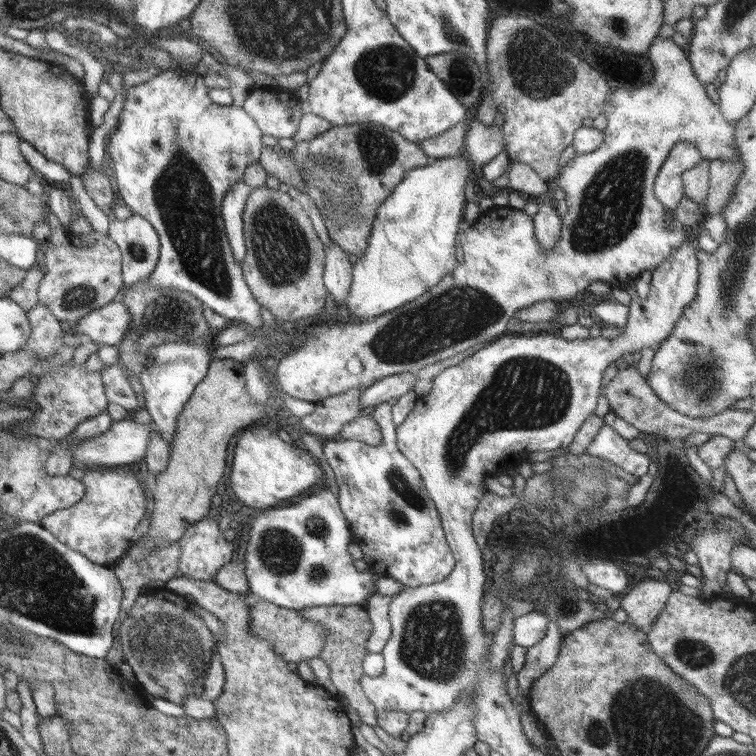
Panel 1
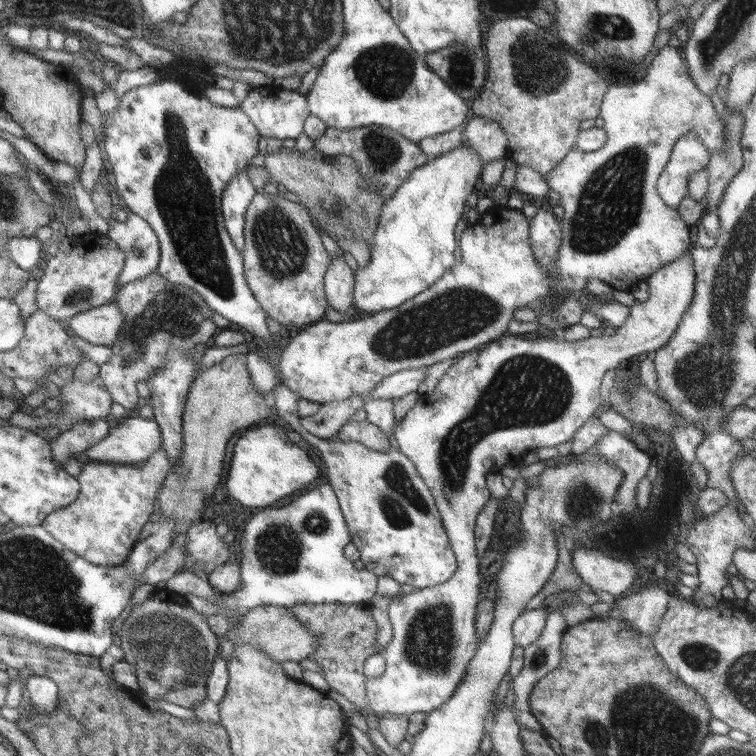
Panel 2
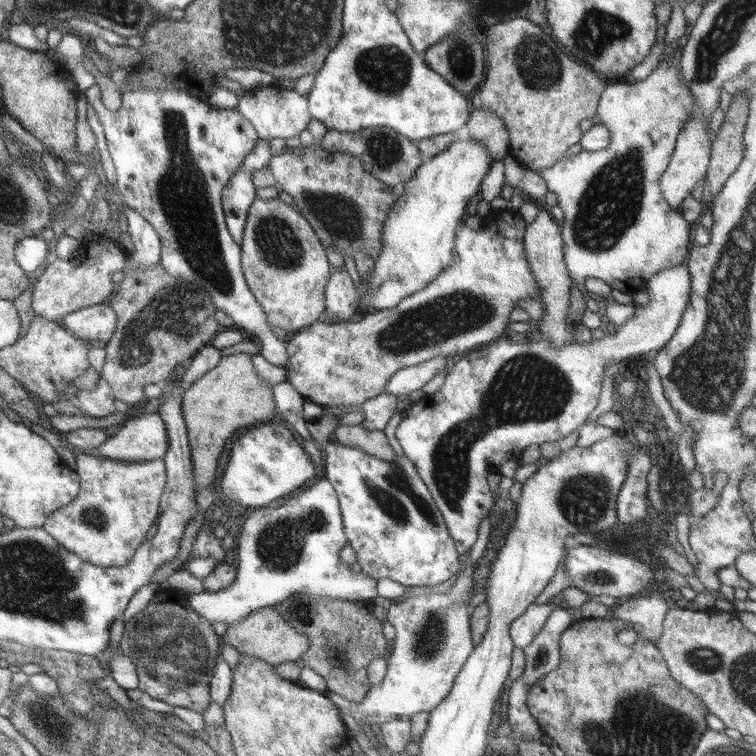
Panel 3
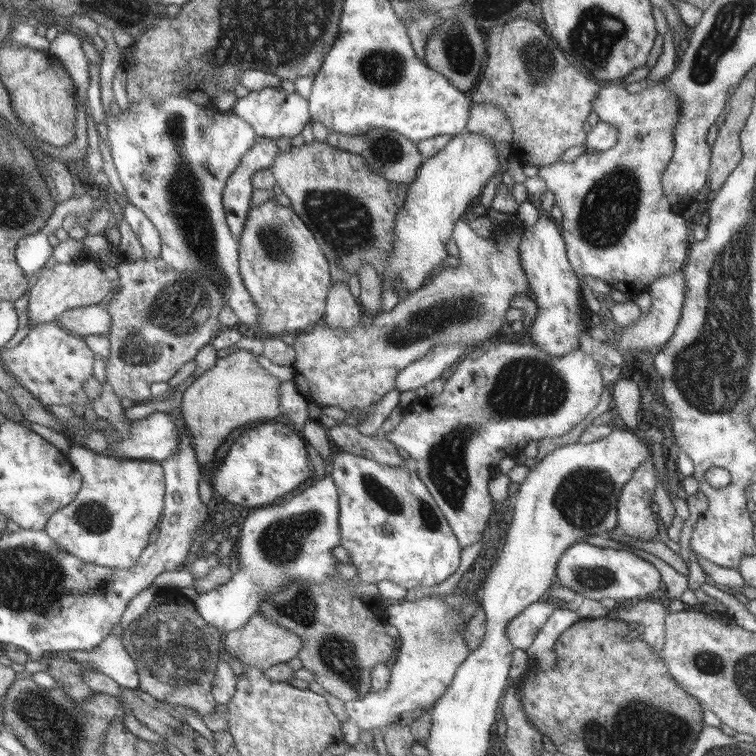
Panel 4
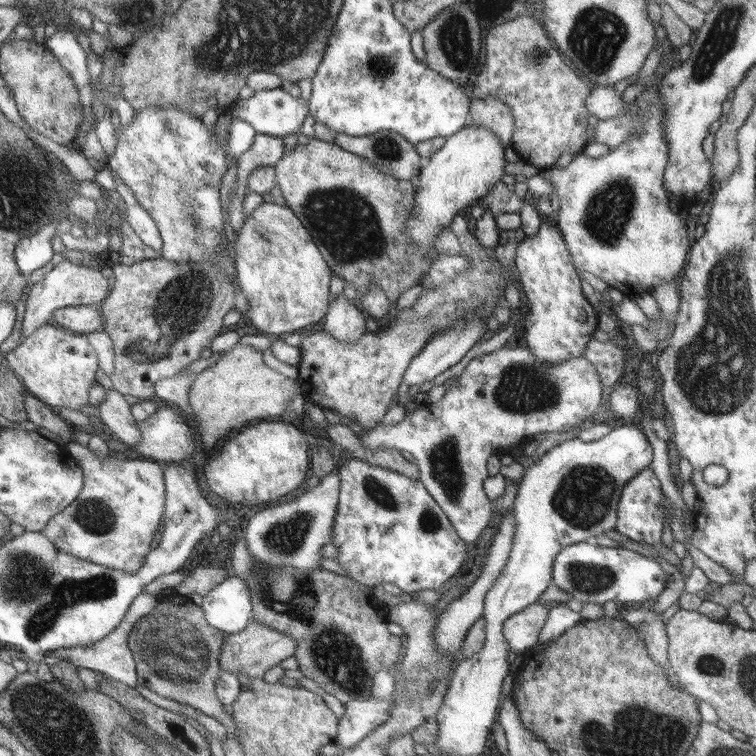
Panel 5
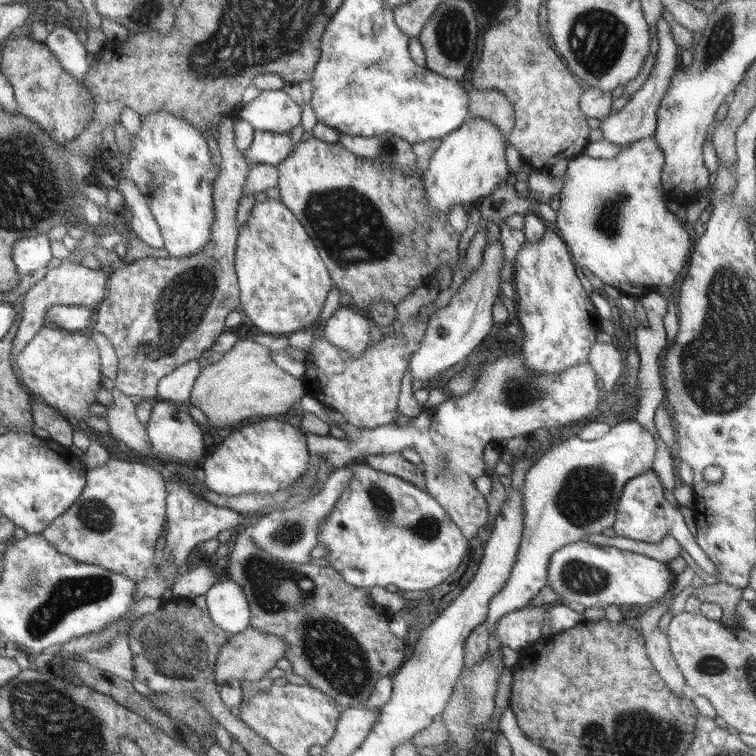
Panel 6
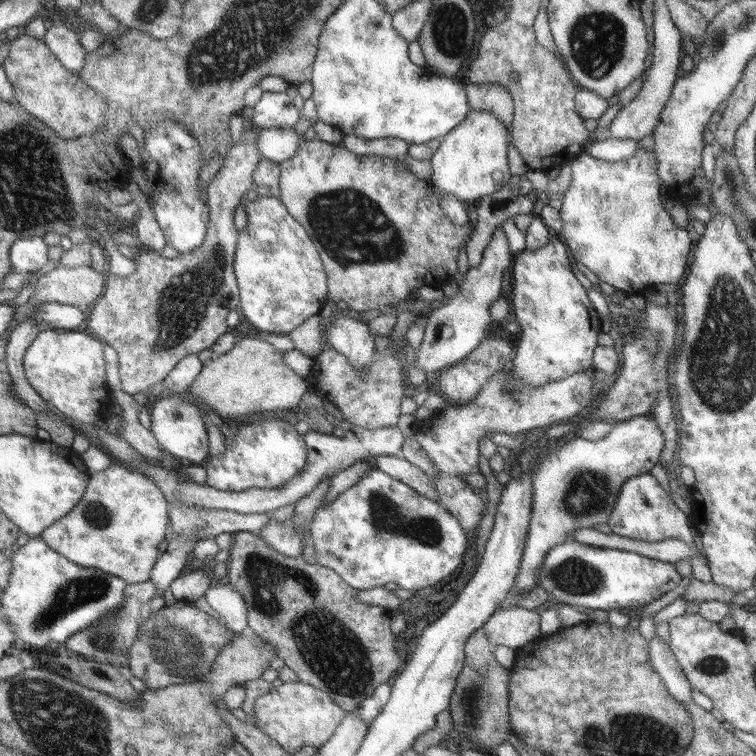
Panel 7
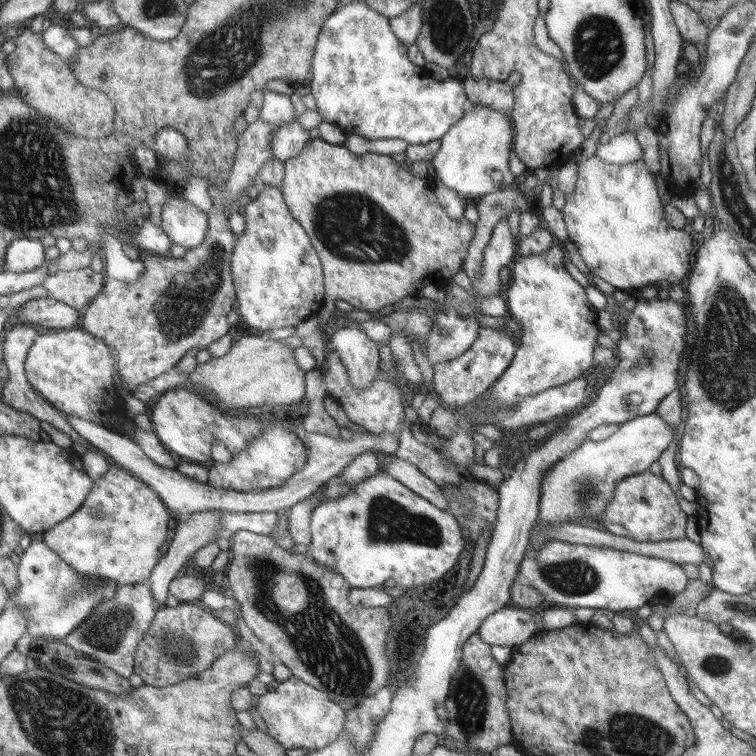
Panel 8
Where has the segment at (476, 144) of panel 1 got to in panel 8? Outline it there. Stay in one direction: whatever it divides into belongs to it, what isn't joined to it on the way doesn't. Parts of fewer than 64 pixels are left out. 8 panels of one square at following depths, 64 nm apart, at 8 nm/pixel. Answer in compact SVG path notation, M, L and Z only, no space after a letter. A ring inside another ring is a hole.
M467 76L463 78L465 93L474 106L488 106L510 115L515 104L513 86L507 82Z

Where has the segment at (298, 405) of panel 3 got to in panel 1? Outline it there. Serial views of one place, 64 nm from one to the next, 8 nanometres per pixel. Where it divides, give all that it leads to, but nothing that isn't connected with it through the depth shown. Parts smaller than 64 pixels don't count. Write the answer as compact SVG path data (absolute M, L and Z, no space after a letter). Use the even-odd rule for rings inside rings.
M380 403L374 406L371 413L382 434L380 445L372 447L353 439L326 439L322 451L333 468L338 484L338 498L341 499L342 510L353 529L354 542L362 549L362 566L369 572L395 579L400 585L409 588L426 587L449 578L455 569L456 555L449 546L436 502L422 484L420 471L396 448L396 424L392 422L390 409L389 403Z

